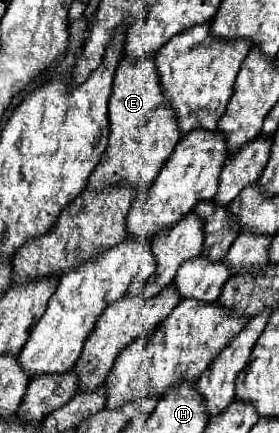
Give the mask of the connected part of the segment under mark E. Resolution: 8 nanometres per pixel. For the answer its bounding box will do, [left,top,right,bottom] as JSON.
[87,58,179,192]

